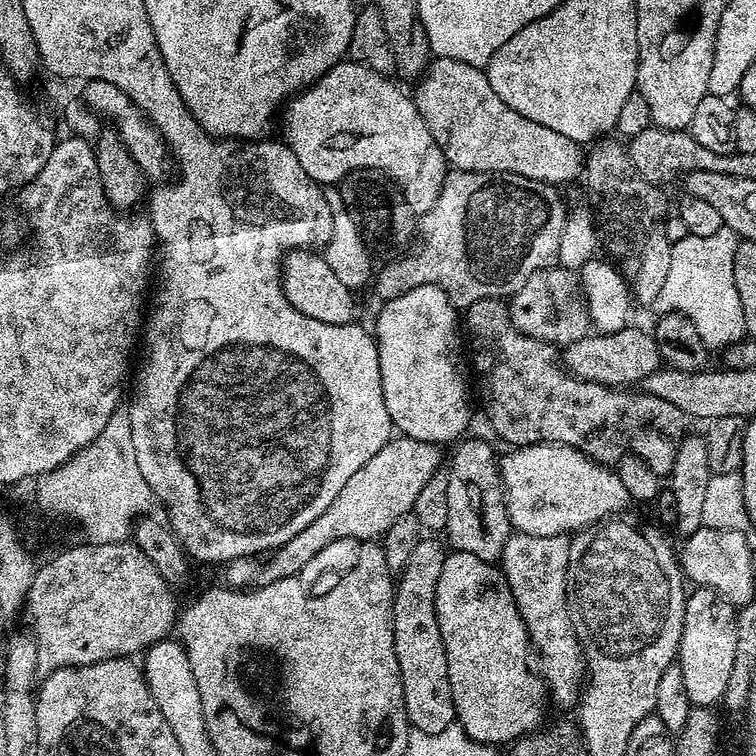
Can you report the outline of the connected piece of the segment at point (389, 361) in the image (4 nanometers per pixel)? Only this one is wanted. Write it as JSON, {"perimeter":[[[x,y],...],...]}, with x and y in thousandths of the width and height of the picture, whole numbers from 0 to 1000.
{"perimeter":[[[560,376],[558,378],[548,378],[548,384],[537,384],[537,389],[526,389],[526,394],[507,398],[503,414],[497,418],[497,440],[495,448],[497,462],[500,463],[500,479],[503,480],[503,499],[505,500],[505,521],[511,532],[511,542],[519,554],[520,567],[530,577],[541,577],[545,582],[553,585],[569,585],[570,587],[581,587],[583,590],[597,589],[599,585],[607,583],[615,575],[614,571],[619,566],[619,560],[624,556],[624,534],[619,530],[619,503],[614,499],[614,487],[616,492],[616,481],[608,478],[608,460],[611,466],[611,444],[603,440],[603,429],[606,434],[606,410],[595,399],[595,394],[579,378],[573,376]]]}

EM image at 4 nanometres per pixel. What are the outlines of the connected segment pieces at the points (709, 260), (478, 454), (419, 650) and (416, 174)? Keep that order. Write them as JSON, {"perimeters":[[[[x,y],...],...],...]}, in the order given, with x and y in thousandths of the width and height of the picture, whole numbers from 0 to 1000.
{"perimeters":[[[[955,300],[939,313],[910,311],[889,325],[876,397],[884,401],[885,409],[913,421],[923,434],[929,452],[939,463],[972,455],[984,439],[981,405],[976,399],[976,384],[971,384],[971,331],[975,321],[974,306]]],[[[614,579],[602,589],[598,615],[590,619],[594,630],[591,644],[591,718],[602,729],[627,733],[647,743],[660,742],[672,710],[680,700],[667,663],[667,640],[661,635],[659,598],[640,582]]],[[[558,712],[553,722],[548,722],[542,743],[537,743],[537,754],[528,757],[519,786],[521,865],[529,882],[537,944],[541,959],[563,971],[583,970],[603,950],[595,892],[590,881],[590,854],[585,849],[585,833],[579,833],[577,811],[579,765],[585,761],[590,725],[577,714],[579,713]]],[[[451,82],[425,106],[414,108],[411,116],[402,118],[380,134],[378,147],[374,149],[376,175],[381,179],[381,194],[389,198],[389,209],[394,209],[399,225],[405,225],[405,230],[410,230],[410,235],[419,243],[444,246],[468,225],[495,222],[507,228],[509,234],[528,249],[537,262],[540,275],[554,283],[569,278],[569,272],[579,267],[586,235],[595,218],[587,210],[579,188],[569,177],[549,131],[541,123],[538,127],[528,114],[530,115],[522,104],[515,103],[509,97],[496,95],[478,85]]]]}

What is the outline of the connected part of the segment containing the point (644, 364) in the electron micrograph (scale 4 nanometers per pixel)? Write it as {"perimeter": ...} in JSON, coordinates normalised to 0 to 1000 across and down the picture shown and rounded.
{"perimeter":[[[829,431],[812,440],[779,442],[750,456],[743,481],[767,503],[784,503],[796,511],[839,511],[872,489],[876,478],[866,443]]]}

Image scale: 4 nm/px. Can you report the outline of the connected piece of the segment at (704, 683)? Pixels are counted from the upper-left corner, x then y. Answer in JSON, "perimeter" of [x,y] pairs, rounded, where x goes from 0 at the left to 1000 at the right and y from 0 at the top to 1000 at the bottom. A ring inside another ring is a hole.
{"perimeter":[[[921,775],[909,784],[897,877],[915,934],[947,934],[958,925],[958,914],[971,886],[975,813],[970,799],[955,792],[942,778]]]}

